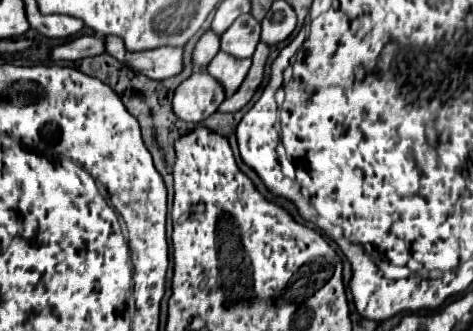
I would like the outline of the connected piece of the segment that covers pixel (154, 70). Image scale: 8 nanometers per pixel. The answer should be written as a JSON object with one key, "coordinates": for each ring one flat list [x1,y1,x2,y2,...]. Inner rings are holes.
{"coordinates":[[107,36,107,52,153,80,165,80,177,76,183,70,183,48,175,46,153,48,147,52,129,52,121,38]]}

